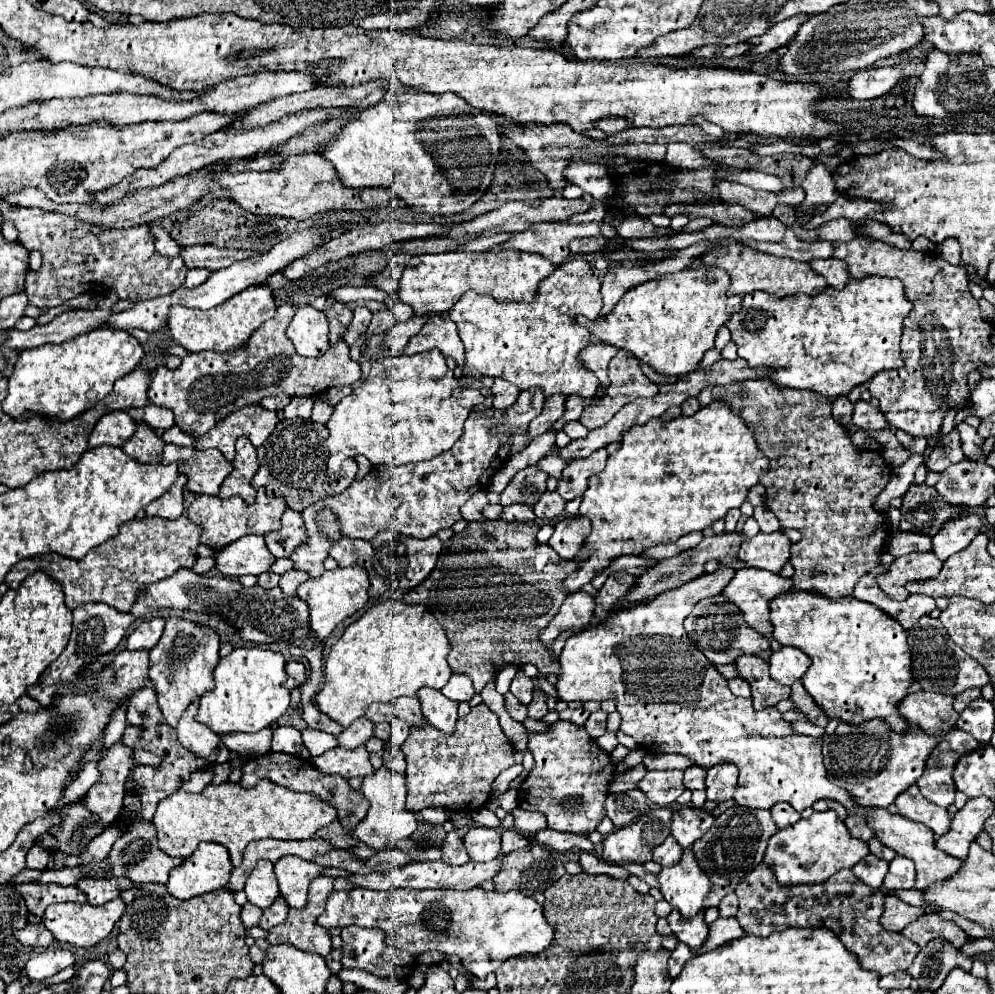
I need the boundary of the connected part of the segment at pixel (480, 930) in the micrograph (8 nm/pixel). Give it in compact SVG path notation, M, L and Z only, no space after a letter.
M471 888L471 890L335 890L329 894L327 908L317 920L323 928L331 926L361 926L361 928L381 928L387 936L387 942L397 946L399 950L405 950L413 956L439 950L445 954L453 954L461 960L465 970L469 970L477 978L485 978L487 974L495 972L503 960L511 956L523 956L523 954L537 954L545 950L553 940L553 926L549 926L543 918L543 908L529 896L521 892L495 892L495 890L483 890L483 888Z

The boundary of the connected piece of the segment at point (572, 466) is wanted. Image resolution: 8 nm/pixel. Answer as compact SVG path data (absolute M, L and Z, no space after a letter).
M605 448L593 452L589 458L579 458L579 460L567 462L567 466L559 478L557 492L565 500L573 500L577 496L583 496L589 476L603 470L605 462L607 462L607 450Z

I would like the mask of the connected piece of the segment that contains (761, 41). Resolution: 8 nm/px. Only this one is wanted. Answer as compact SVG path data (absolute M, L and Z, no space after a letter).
M793 16L793 18L787 18L783 22L777 22L769 32L765 32L763 36L757 36L753 40L749 40L751 44L751 54L763 54L763 52L771 52L771 50L777 50L777 48L783 48L787 46L797 30L809 20L811 16Z

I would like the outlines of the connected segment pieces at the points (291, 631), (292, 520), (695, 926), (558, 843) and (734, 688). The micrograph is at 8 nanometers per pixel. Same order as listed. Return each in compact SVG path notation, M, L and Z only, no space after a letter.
M179 568L173 576L163 578L141 590L131 612L135 616L147 616L145 602L149 610L159 608L181 608L195 612L221 612L231 624L237 626L239 634L253 644L273 644L273 642L295 642L297 638L305 638L309 632L309 610L307 604L299 598L285 596L281 588L263 590L259 586L245 588L237 580L217 578L217 576L199 576L189 568Z
M287 508L281 522L283 522L281 530L265 534L267 548L275 558L289 556L289 552L293 552L305 540L305 526L299 512Z
M671 912L669 914L669 924L675 932L675 936L679 938L679 942L685 942L691 948L699 948L705 942L707 936L707 924L703 920L703 912L699 912L697 916L693 916L691 920L685 920L679 912Z
M545 828L545 830L539 830L535 832L535 840L547 848L553 848L553 850L571 850L571 848L581 848L585 852L593 852L595 846L591 844L589 838L585 836L569 836L569 834L561 834L561 832L555 832L551 828Z
M733 678L733 680L729 680L729 690L731 690L735 696L743 696L743 698L749 698L749 696L751 696L749 684L747 684L743 678Z

